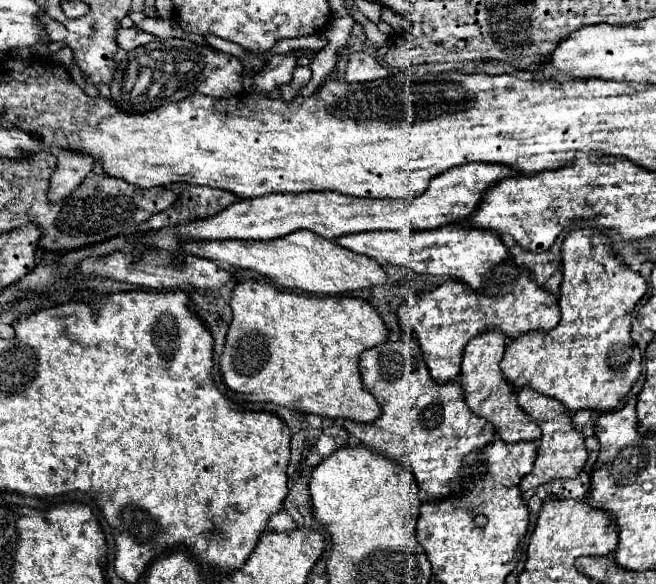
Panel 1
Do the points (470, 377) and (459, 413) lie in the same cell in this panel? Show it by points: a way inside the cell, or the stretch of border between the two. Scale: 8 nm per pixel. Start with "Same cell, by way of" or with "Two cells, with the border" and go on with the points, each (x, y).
Two cells, with the border (458, 381), (462, 386), (466, 405), (468, 405), (472, 413), (493, 425), (495, 439)

